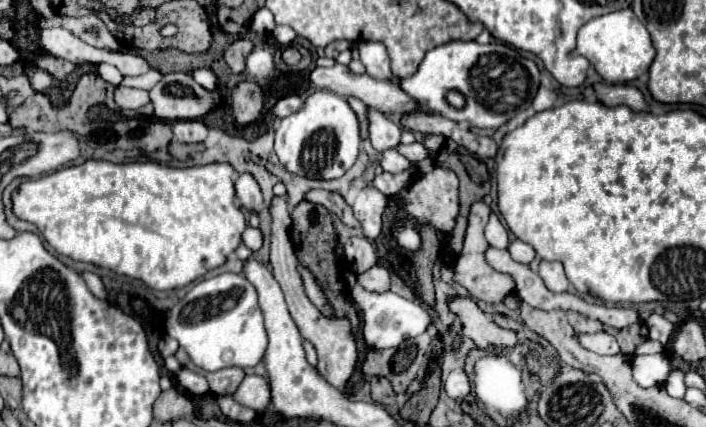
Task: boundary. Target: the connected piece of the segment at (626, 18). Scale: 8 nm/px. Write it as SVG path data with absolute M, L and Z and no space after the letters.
M622 9L614 13L606 13L594 17L578 31L576 51L590 61L596 73L608 83L628 83L648 71L654 61L654 45L650 41L648 31L640 23L640 19L632 13L632 9Z

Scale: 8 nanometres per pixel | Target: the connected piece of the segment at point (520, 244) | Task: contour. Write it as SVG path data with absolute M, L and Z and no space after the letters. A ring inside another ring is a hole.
M514 239L510 245L508 245L508 253L510 253L510 257L514 259L514 261L518 261L518 263L530 263L532 259L534 259L534 247L530 245L530 243L524 243L524 241L520 241L520 239Z

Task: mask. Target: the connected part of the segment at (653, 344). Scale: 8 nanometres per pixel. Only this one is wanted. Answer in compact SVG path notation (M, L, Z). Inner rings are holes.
M648 339L648 341L644 341L644 343L632 353L632 357L634 357L634 355L646 355L646 353L662 353L662 351L664 351L662 343Z

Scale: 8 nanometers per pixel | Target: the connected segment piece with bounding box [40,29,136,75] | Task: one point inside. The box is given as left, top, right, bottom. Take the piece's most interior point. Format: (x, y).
(61, 43)

